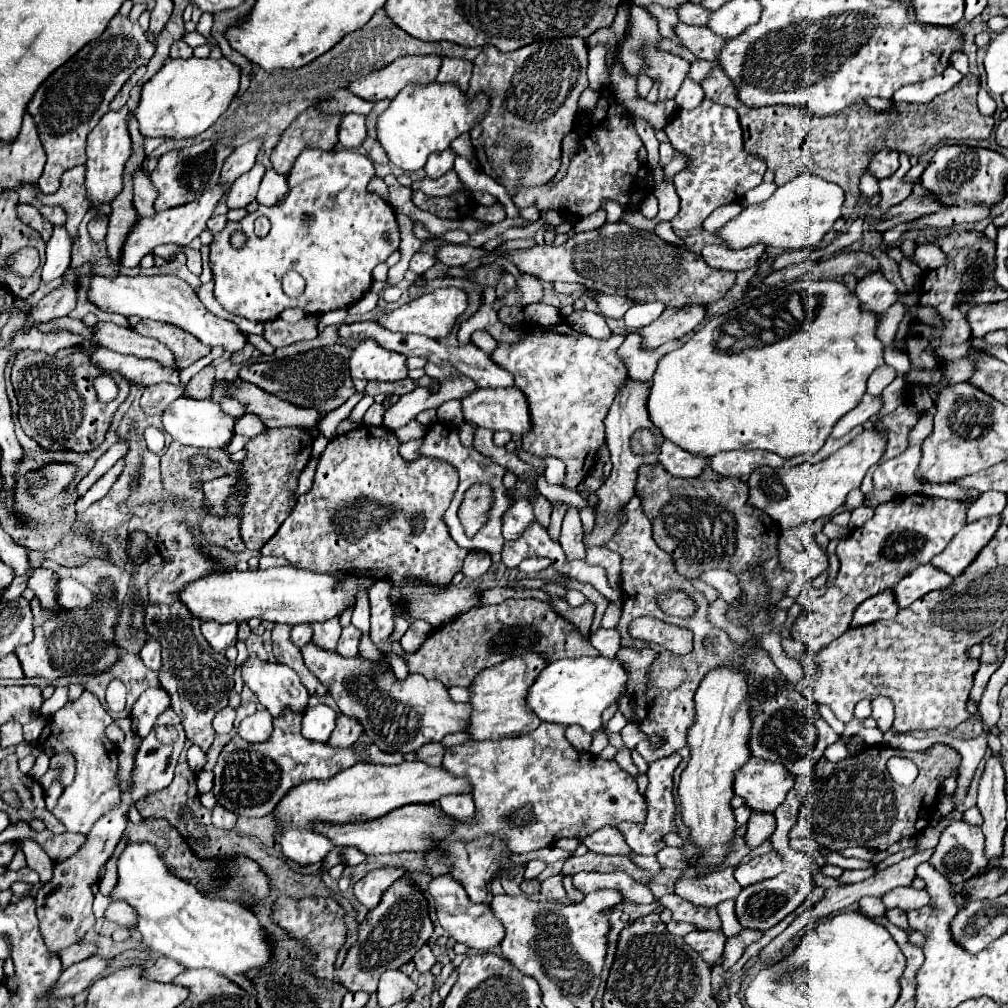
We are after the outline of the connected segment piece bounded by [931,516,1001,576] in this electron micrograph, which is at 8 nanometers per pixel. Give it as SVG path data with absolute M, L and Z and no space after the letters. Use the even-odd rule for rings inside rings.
M987 516L967 524L959 534L955 534L955 538L947 544L947 548L931 560L931 564L951 572L951 576L963 574L963 570L991 542L999 526L1001 526L1001 516Z

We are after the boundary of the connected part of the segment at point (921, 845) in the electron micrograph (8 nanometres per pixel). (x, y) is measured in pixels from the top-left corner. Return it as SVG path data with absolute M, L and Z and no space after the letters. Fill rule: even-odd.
M951 813L942 818L942 821L935 827L928 826L921 834L916 837L917 851L923 851L926 849L934 848L939 841L940 834L949 825L951 819Z

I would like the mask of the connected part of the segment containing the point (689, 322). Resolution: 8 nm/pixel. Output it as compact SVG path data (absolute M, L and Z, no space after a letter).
M685 306L683 310L665 310L655 322L639 330L641 348L655 350L665 342L677 340L699 326L705 316L705 306Z

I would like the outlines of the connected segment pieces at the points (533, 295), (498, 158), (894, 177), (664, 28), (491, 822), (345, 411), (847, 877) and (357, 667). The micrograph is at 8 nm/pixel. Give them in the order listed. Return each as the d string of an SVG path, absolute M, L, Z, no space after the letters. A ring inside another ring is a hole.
M523 274L519 282L519 288L511 294L507 294L505 298L505 304L533 304L533 302L541 302L543 298L543 292L541 292L541 284L537 278L529 276L529 274Z
M543 40L507 54L495 46L483 46L473 64L469 92L485 90L491 96L487 116L469 132L481 170L505 186L511 198L519 188L543 186L561 166L561 140L571 130L579 96L587 88L585 40ZM519 144L531 146L531 162L527 166L515 166L511 162L511 150Z
M901 154L901 166L897 168L897 172L893 172L891 176L879 180L879 188L881 188L881 202L879 206L883 210L891 208L893 204L899 204L901 200L905 200L911 194L913 184L903 184L903 176L907 174L907 170L911 168L909 164L909 154Z
M651 4L647 10L655 12L655 18L659 20L659 30L661 30L661 36L663 36L663 38L673 40L677 46L681 46L681 48L683 48L683 42L681 42L681 40L673 34L673 32L675 32L675 26L679 24L677 12L675 12L675 10L665 10L665 8L655 6L655 4Z
M541 722L541 726L529 734L483 742L471 740L461 746L447 748L443 768L453 776L469 778L473 800L477 806L477 822L473 826L457 822L453 834L439 842L437 850L449 852L451 874L463 884L471 902L487 900L487 884L495 878L495 872L501 866L515 868L507 860L507 852L525 854L531 850L553 846L563 836L583 840L605 826L617 826L625 820L643 820L645 802L643 796L637 792L635 780L625 770L621 770L615 760L607 762L589 752L577 752L565 738L565 730L567 728L563 728L563 724Z
M357 392L357 394L353 394L343 406L339 406L339 408L333 410L333 412L329 412L329 414L323 418L323 422L319 422L319 432L325 434L329 440L335 438L335 436L337 436L337 426L349 416L349 412L353 410L353 406L355 406L361 398L363 398L363 392Z
M869 868L869 870L843 870L843 874L837 878L837 882L841 884L851 884L851 882L861 882L861 880L865 880L865 878L869 878L869 876L873 876L875 874L875 868Z
M311 642L305 648L301 648L301 654L303 654L305 666L333 694L339 710L343 714L353 714L355 718L359 718L365 732L373 738L373 742L383 752L399 752L401 750L401 754L407 754L411 750L419 750L423 744L441 742L451 732L467 730L467 724L471 718L471 704L469 702L453 702L451 696L447 694L447 686L443 686L441 682L427 680L421 674L409 674L405 680L397 680L393 674L375 674L375 670L371 670L369 662L365 662L365 660L359 662L357 658L343 658L335 652L319 650Z

